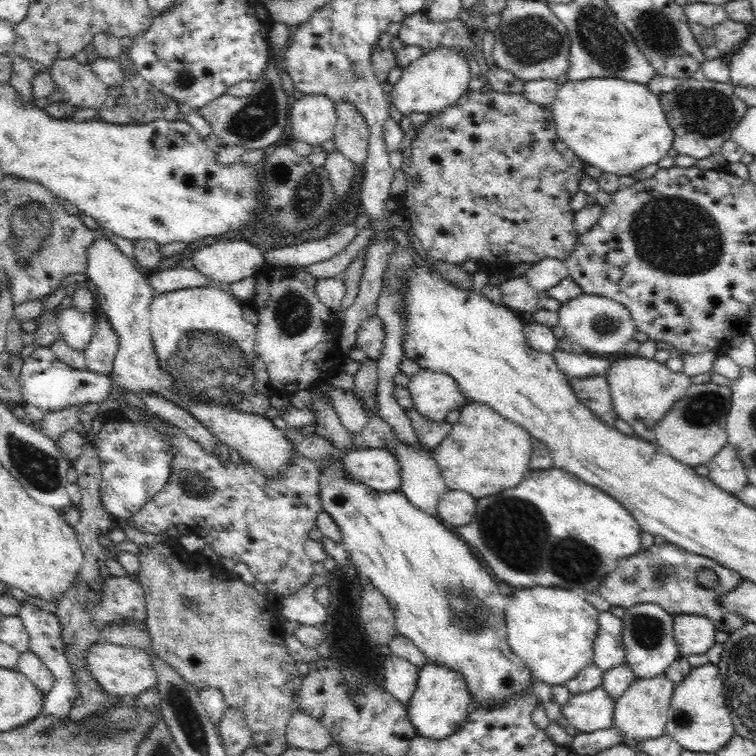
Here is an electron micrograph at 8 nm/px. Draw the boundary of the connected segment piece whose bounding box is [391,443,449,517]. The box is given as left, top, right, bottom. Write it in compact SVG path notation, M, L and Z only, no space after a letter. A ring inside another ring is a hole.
M398 443L391 451L400 465L402 481L399 491L422 512L438 516L441 498L449 488L440 475L431 451Z

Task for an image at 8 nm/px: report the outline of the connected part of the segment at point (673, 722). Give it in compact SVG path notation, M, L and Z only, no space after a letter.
M707 663L697 668L692 667L690 673L674 685L665 732L674 738L683 750L715 753L724 748L731 736L734 736L730 719L730 709L726 703L719 669L716 665Z

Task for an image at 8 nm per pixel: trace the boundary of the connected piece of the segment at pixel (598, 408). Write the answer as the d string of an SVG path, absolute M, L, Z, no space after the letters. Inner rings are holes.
M593 376L590 378L569 379L570 386L577 400L588 408L603 424L615 428L619 420L611 402L611 393L607 378Z

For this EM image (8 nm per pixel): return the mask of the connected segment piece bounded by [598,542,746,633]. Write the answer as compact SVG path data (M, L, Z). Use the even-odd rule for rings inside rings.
M666 542L641 548L632 556L620 560L616 568L600 583L598 591L612 607L621 606L625 609L644 603L655 604L671 615L705 616L712 621L716 632L730 633L742 628L746 620L739 614L728 612L719 600L722 595L733 591L743 580L737 572L719 565L714 560L689 553L675 544ZM700 568L716 572L718 585L713 589L702 587L696 579L696 572Z

